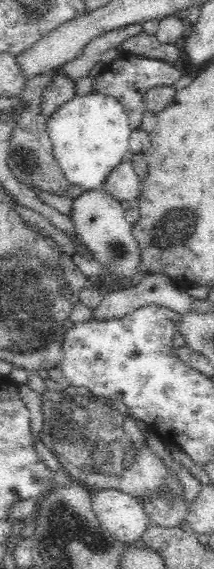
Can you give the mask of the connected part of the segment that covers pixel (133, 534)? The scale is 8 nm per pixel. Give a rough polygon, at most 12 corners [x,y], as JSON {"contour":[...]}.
{"contour":[[91,492],[109,536],[135,544],[149,526],[138,498]]}

